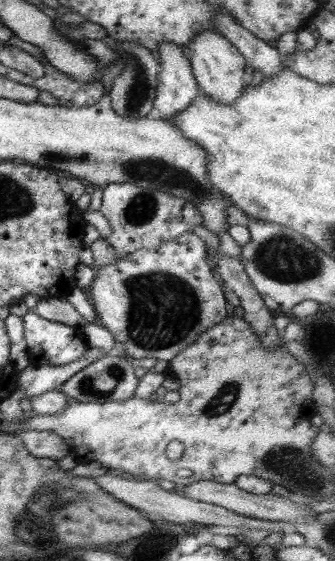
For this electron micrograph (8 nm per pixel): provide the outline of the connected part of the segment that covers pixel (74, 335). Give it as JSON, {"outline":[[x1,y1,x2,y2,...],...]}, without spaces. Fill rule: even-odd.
{"outline":[[33,310,22,319,31,365,71,365,87,352,88,345,81,328,45,320]]}

